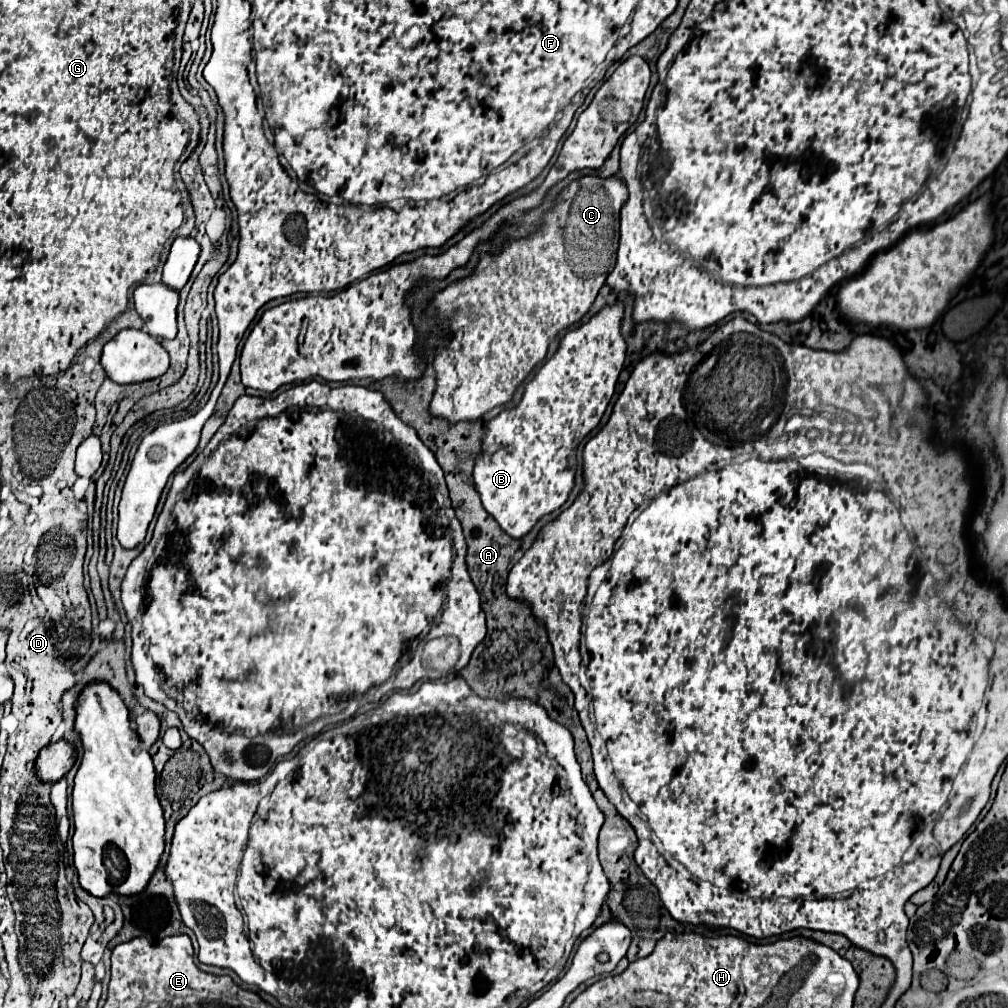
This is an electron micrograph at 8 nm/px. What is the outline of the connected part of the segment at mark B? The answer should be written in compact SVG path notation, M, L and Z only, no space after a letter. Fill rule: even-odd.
M606 305L602 311L590 317L588 323L568 331L556 353L540 367L534 379L526 385L520 403L512 409L504 409L500 415L486 423L486 433L482 439L480 455L476 455L474 465L474 489L480 495L482 507L496 519L504 533L514 539L522 539L544 515L562 507L574 489L574 477L578 467L578 445L582 439L600 423L612 395L616 389L618 375L626 357L626 341L622 337L624 305ZM568 391L592 391L586 399L574 399Z

